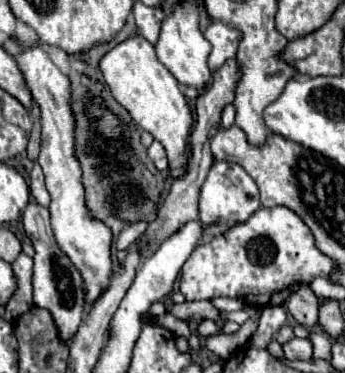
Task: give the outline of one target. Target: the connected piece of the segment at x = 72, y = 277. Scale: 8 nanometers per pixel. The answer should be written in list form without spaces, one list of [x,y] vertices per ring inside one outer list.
[[[35,200],[27,204],[23,210],[23,228],[25,234],[31,238],[31,244],[35,248],[33,256],[33,302],[45,310],[49,310],[55,318],[55,324],[59,328],[61,338],[69,344],[71,338],[75,336],[83,314],[85,314],[85,298],[83,298],[83,278],[79,270],[73,266],[73,262],[59,250],[51,222],[49,222],[49,208],[39,206]]]

